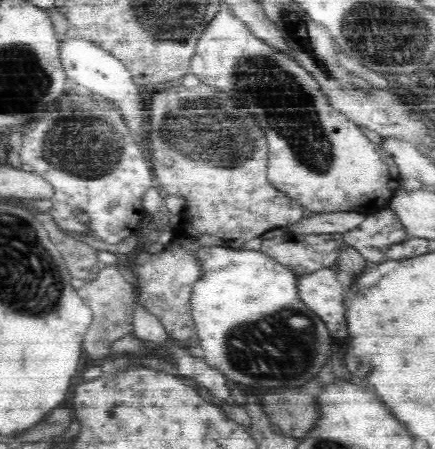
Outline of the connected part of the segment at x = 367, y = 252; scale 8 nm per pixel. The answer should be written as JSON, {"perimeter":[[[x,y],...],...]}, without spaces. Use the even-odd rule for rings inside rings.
{"perimeter":[[[392,208],[368,215],[362,224],[341,233],[343,242],[357,248],[365,259],[374,261],[386,258],[385,249],[388,244],[408,237],[403,223]]]}

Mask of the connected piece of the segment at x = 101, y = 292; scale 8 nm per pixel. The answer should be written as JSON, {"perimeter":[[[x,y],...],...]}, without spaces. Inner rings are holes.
{"perimeter":[[[100,266],[94,275],[80,287],[76,294],[92,312],[92,322],[82,338],[81,351],[88,360],[112,357],[114,341],[133,333],[133,310],[136,298],[133,286],[124,279],[117,266]]]}

